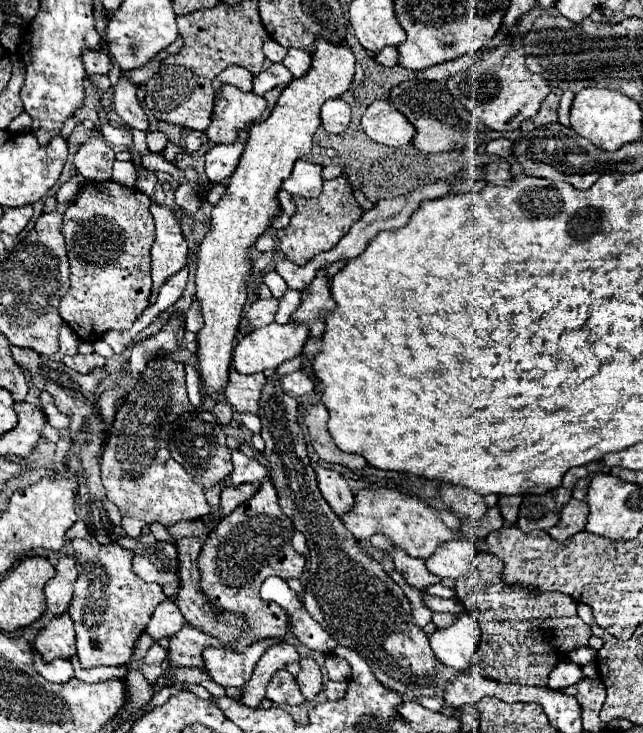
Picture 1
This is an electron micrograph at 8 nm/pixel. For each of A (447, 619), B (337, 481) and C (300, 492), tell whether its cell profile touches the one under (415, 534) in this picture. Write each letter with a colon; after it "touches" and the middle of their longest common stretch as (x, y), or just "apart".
A: apart
B: touches (351, 506)
C: touches (348, 530)

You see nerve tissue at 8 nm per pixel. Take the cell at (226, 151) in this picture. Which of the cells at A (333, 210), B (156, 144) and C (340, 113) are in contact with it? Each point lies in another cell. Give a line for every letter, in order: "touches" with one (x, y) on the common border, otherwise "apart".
A: apart
B: apart
C: apart

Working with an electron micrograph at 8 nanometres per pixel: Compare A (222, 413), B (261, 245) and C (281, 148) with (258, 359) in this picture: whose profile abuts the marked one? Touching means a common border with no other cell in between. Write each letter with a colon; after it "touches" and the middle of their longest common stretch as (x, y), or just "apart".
A: apart
B: apart
C: touches (232, 353)

